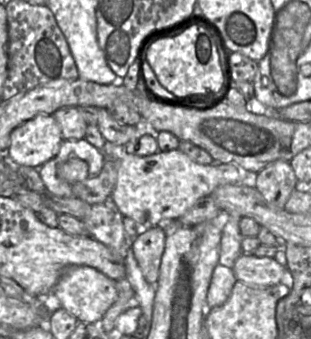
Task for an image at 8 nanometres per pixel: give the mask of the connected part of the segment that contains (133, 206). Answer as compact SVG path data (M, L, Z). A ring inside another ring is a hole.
M178 149L158 151L150 156L126 154L119 162L117 181L111 198L124 217L129 217L142 228L163 225L178 220L199 199L209 196L214 189L226 184L242 184L255 174L247 174L233 164L201 165Z

